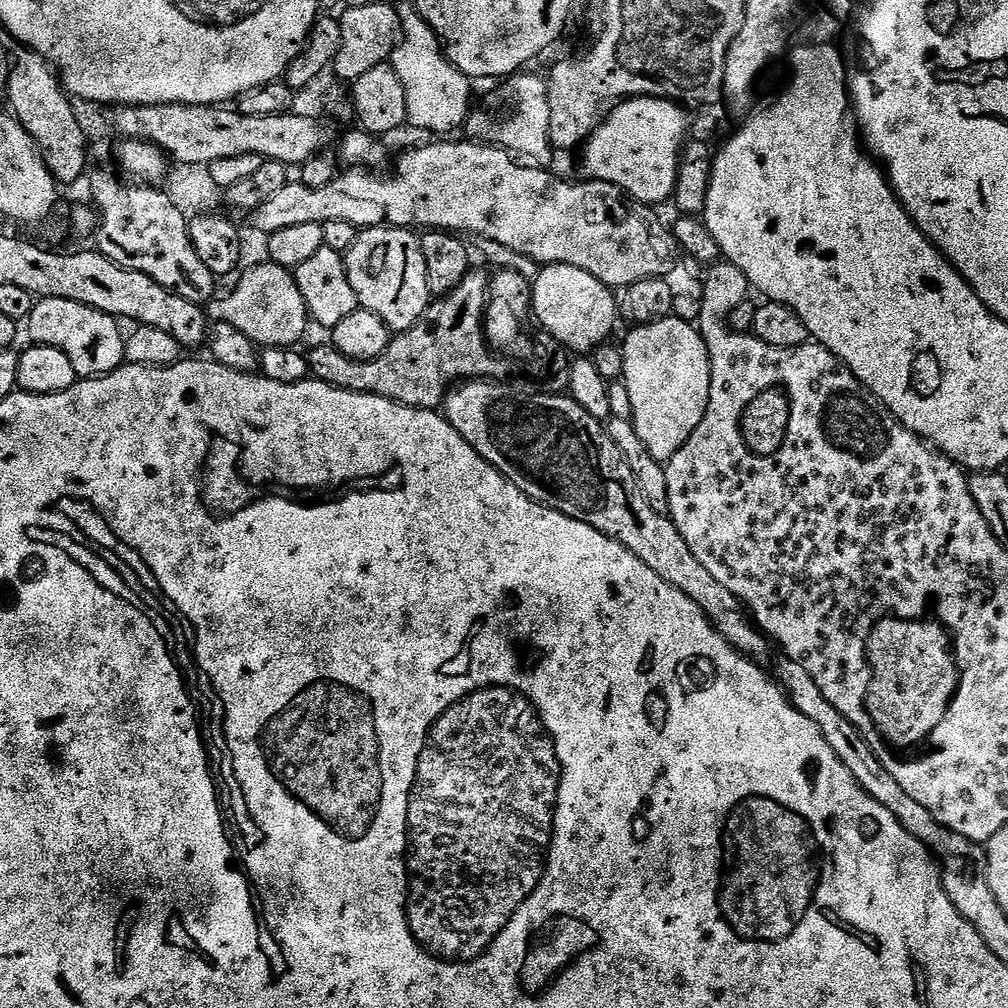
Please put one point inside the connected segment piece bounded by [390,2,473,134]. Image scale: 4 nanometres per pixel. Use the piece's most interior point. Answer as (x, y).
(437, 94)

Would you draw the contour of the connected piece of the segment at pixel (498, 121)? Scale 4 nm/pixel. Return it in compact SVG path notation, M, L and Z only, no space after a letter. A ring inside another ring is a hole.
M524 70L515 76L509 76L503 81L501 88L496 88L484 100L484 112L472 112L464 124L463 135L469 141L481 144L491 144L520 158L527 158L533 165L548 166L554 155L550 142L550 102L548 101L548 86L543 75L535 76L532 70Z

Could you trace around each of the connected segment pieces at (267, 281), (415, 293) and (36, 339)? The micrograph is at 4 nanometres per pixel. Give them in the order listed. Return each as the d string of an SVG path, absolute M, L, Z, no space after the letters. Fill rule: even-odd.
M263 262L264 264L258 264L250 269L248 269L238 280L234 290L226 295L224 298L222 296L215 297L206 308L206 314L208 318L213 322L224 322L228 323L231 326L234 326L236 330L240 330L244 336L246 336L249 340L251 340L255 345L265 348L265 347L293 347L297 345L300 341L298 341L304 334L306 330L306 326L309 327L310 317L308 311L305 306L305 299L302 298L301 291L298 290L297 282L295 280L295 275L284 267L280 267L277 264L273 264L271 262Z
M365 228L343 253L346 274L360 307L378 314L389 332L405 332L428 308L430 293L420 236L407 228Z
M40 298L32 305L32 313L28 315L26 327L28 336L33 345L45 344L54 350L62 350L66 358L70 358L70 366L74 366L77 377L91 378L94 376L109 376L115 368L125 363L124 338L125 333L120 332L121 321L117 317L106 314L97 308L86 306L82 302L74 302L66 298Z

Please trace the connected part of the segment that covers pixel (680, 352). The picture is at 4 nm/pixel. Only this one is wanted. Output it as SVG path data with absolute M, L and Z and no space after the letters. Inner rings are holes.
M675 318L656 320L652 324L641 324L633 327L631 331L632 333L625 338L624 344L622 343L622 351L624 353L624 375L622 379L626 390L630 394L631 422L638 434L638 438L642 440L642 446L646 446L646 450L650 450L652 457L661 462L668 462L671 461L674 454L678 454L678 450L684 448L684 443L690 438L690 434L694 434L698 422L702 422L702 418L708 409L708 399L710 398L710 358L706 350L706 342L700 336L699 327L695 323L688 323Z

